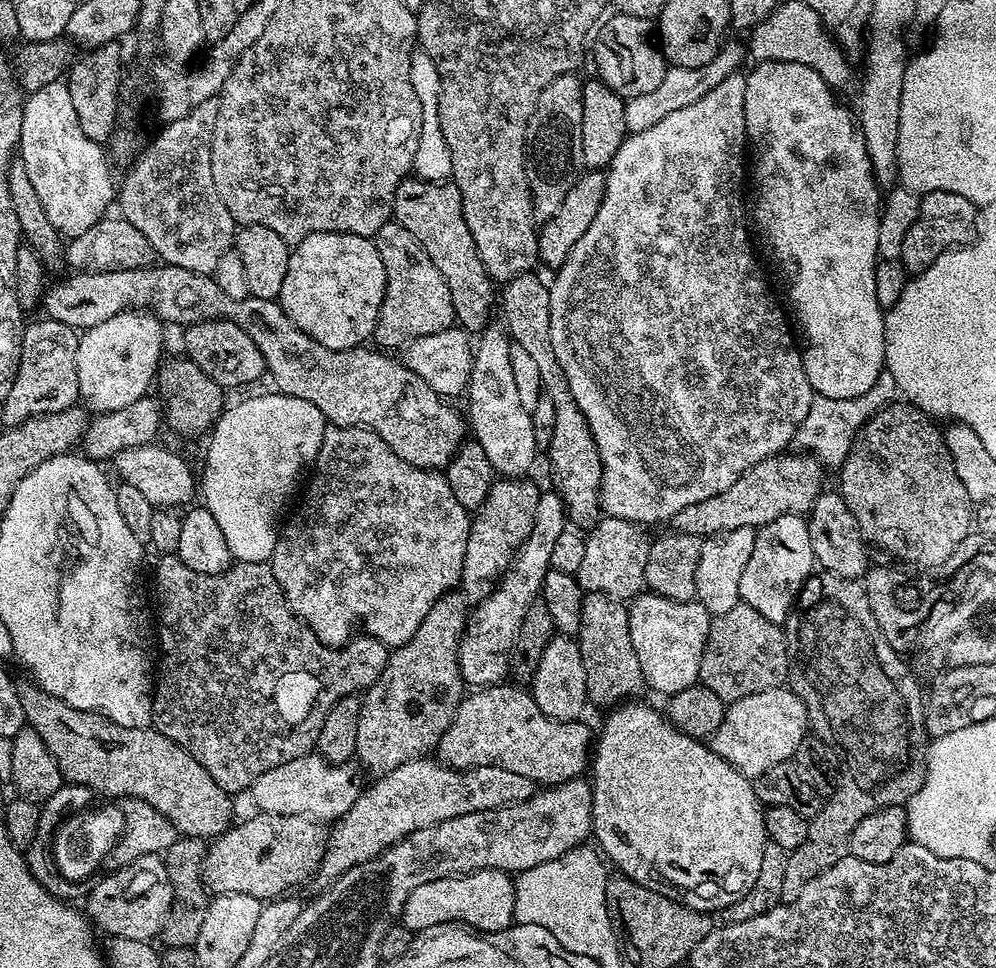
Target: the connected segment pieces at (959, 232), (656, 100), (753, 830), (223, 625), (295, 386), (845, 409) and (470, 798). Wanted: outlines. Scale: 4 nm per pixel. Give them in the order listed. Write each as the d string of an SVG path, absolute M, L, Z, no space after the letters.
M946 190L923 193L918 218L914 218L914 226L906 233L906 242L902 242L899 261L904 269L909 274L922 273L948 249L972 243L976 239L977 215L977 205L962 198L962 194L950 194Z
M731 42L725 43L721 47L719 54L710 58L706 66L697 68L673 68L671 66L666 70L666 78L662 78L660 85L655 90L649 90L646 94L638 94L638 98L630 98L624 102L626 110L626 126L629 133L650 130L650 126L655 126L666 118L666 114L674 114L674 110L682 110L690 106L690 102L698 102L702 94L708 94L730 74L734 74L741 67L739 64L746 60L746 52L743 47L740 48Z
M624 702L619 706L613 707L611 711L609 711L612 713L605 718L604 725L601 726L600 732L598 728L598 735L594 740L594 755L590 760L590 773L592 772L592 776L590 775L590 783L592 785L592 836L594 837L594 840L597 840L595 843L598 845L599 851L603 853L609 861L612 859L613 862L616 863L615 867L619 869L619 871L623 872L624 875L629 876L631 880L637 880L640 884L648 884L649 881L651 881L651 876L657 872L657 874L660 875L666 883L673 884L673 886L681 892L679 895L682 897L682 903L687 908L693 908L699 912L706 912L709 914L719 913L720 909L730 906L734 902L738 902L738 898L745 896L745 894L747 894L750 890L750 886L754 886L754 882L758 882L758 874L762 870L762 850L768 840L768 832L764 829L764 813L766 811L765 805L761 804L760 799L757 798L756 791L752 789L752 780L749 779L749 777L743 776L741 772L734 770L734 766L730 766L730 762L726 762L718 754L714 754L707 743L696 740L693 736L682 734L679 730L677 730L677 728L672 727L672 725L668 723L667 719L665 719L661 713L659 716L659 714L656 713L650 705L640 703L644 702Z
M164 554L159 557L160 561L156 564L156 608L160 611L160 656L158 652L158 667L154 672L154 687L152 689L152 723L151 727L156 731L166 734L166 738L170 738L170 742L178 742L178 746L182 746L182 750L186 750L186 754L190 754L190 758L194 758L194 762L198 762L198 766L202 766L202 770L206 770L206 774L210 774L210 778L214 778L214 782L218 786L222 786L222 790L226 790L230 794L236 792L247 793L255 780L262 774L266 774L266 770L274 770L274 766L282 766L282 762L294 762L294 758L299 756L307 756L315 749L316 740L312 737L312 720L314 718L322 718L322 722L326 722L326 714L330 714L330 710L335 704L347 696L355 696L363 694L380 679L382 670L386 666L390 649L387 644L367 634L353 635L352 639L346 644L341 644L339 648L331 648L329 644L323 644L314 634L314 630L310 630L310 626L306 626L295 614L290 610L290 606L286 602L286 598L282 594L282 590L278 586L278 582L274 578L271 567L267 563L255 564L254 562L246 562L245 564L236 562L232 567L225 570L222 574L214 574L207 576L206 574L198 574L198 570L190 570L190 566L186 566L180 561L179 556L175 554Z
M161 263L160 268L157 266L149 266L139 268L138 270L114 270L113 272L78 272L73 271L72 276L68 276L65 280L60 280L56 285L49 287L44 293L42 301L42 312L49 320L57 320L66 326L77 330L87 330L98 326L98 322L106 322L106 318L114 318L114 314L126 312L129 310L147 310L156 317L157 320L165 325L180 324L179 326L187 326L197 324L198 322L206 322L207 320L229 320L238 326L242 326L242 330L246 330L246 334L250 334L250 338L254 338L254 346L258 346L258 350L262 350L262 358L264 359L264 367L267 375L272 375L272 380L277 384L279 391L285 396L293 396L294 398L302 398L306 402L310 402L310 406L318 406L318 410L322 410L325 421L329 425L337 424L338 426L354 426L355 428L369 428L374 434L378 434L378 438L382 438L382 442L386 442L386 446L390 446L390 450L394 450L394 454L398 454L398 458L402 458L406 462L410 462L410 466L418 466L429 470L444 470L447 469L448 463L456 456L456 451L460 449L460 445L466 439L466 420L463 415L460 416L451 408L451 403L446 402L445 397L439 396L434 390L430 390L430 386L426 386L426 382L422 382L422 378L418 378L418 374L414 374L414 370L410 370L399 359L391 360L391 355L385 354L383 351L377 350L372 346L361 346L358 348L347 348L346 350L330 350L330 346L322 346L322 342L314 342L314 338L310 338L310 334L306 334L298 326L292 324L292 319L284 313L279 299L267 300L266 298L258 298L257 296L249 296L245 300L235 300L226 294L222 294L222 286L218 286L218 282L211 275L203 272L195 272L194 270L182 270L182 266L174 266L173 264Z
M888 369L881 371L874 385L866 390L865 395L859 395L858 398L836 399L814 394L810 410L795 432L793 447L797 451L815 456L823 467L838 470L855 445L855 439L865 422L885 405L893 403L898 395L897 382Z
M432 758L411 760L371 782L369 788L367 785L361 791L358 802L331 825L318 873L321 885L336 883L346 870L382 855L387 848L393 848L398 841L414 834L414 830L441 824L450 818L462 818L462 814L508 808L530 798L538 790L534 780L511 770L492 765L461 770Z

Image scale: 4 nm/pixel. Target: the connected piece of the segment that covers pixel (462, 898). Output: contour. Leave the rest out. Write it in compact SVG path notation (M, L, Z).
M484 868L480 872L469 872L467 876L451 876L450 878L438 878L434 882L426 882L426 886L418 886L410 894L410 898L406 898L404 903L404 910L402 913L402 923L408 927L413 934L426 930L430 926L438 926L439 924L455 924L459 922L461 925L467 926L469 929L475 930L481 934L487 934L490 932L501 932L507 928L512 927L514 921L512 915L514 914L514 890L516 885L513 877L506 872L499 872L493 868Z

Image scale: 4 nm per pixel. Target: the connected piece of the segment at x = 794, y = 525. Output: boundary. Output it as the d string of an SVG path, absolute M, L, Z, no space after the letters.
M788 512L780 518L774 518L774 522L756 529L750 562L746 562L746 570L742 570L741 601L758 610L762 618L770 618L770 622L783 625L788 619L788 613L793 611L797 603L801 584L813 572L814 561L807 519Z

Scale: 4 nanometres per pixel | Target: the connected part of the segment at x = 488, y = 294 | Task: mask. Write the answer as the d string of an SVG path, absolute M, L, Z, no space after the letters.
M419 178L403 180L396 191L392 210L395 223L406 226L406 230L422 242L422 250L430 254L430 262L434 262L438 274L446 278L446 286L450 286L450 302L454 302L455 323L469 334L483 332L489 327L488 315L492 308L494 312L494 281L474 246L470 226L466 226L458 186L451 182Z

